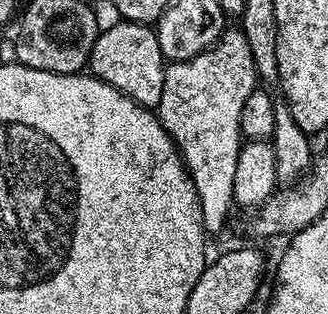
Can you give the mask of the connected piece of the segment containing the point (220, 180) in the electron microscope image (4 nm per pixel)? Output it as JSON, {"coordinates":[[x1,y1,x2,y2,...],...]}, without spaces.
{"coordinates":[[239,29,226,30,218,42,209,50,199,53,194,59,184,59,181,63,170,62,165,67,163,93,157,102,155,114,161,120,165,132,177,144,181,158,185,160,189,175,193,178,197,196,201,201,201,219,206,232,213,233,219,230,229,215,229,207,234,206,235,165,243,146,241,134,243,101,251,97,258,83,259,76,257,66,253,64,251,57,251,45,247,43,247,37]]}

